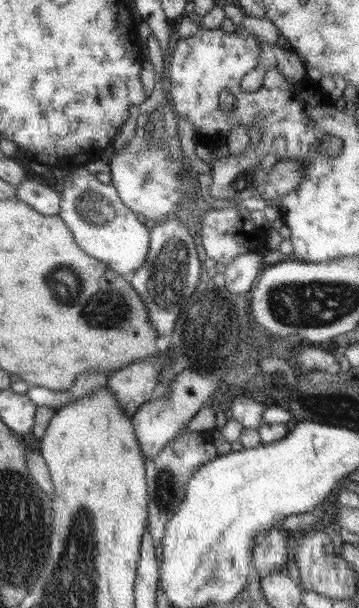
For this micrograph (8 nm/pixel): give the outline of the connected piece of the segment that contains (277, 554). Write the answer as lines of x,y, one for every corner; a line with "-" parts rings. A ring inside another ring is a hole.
272,528
258,534
251,549
256,576
263,578
285,567
286,561
290,559
287,542
288,538
282,535
280,528

